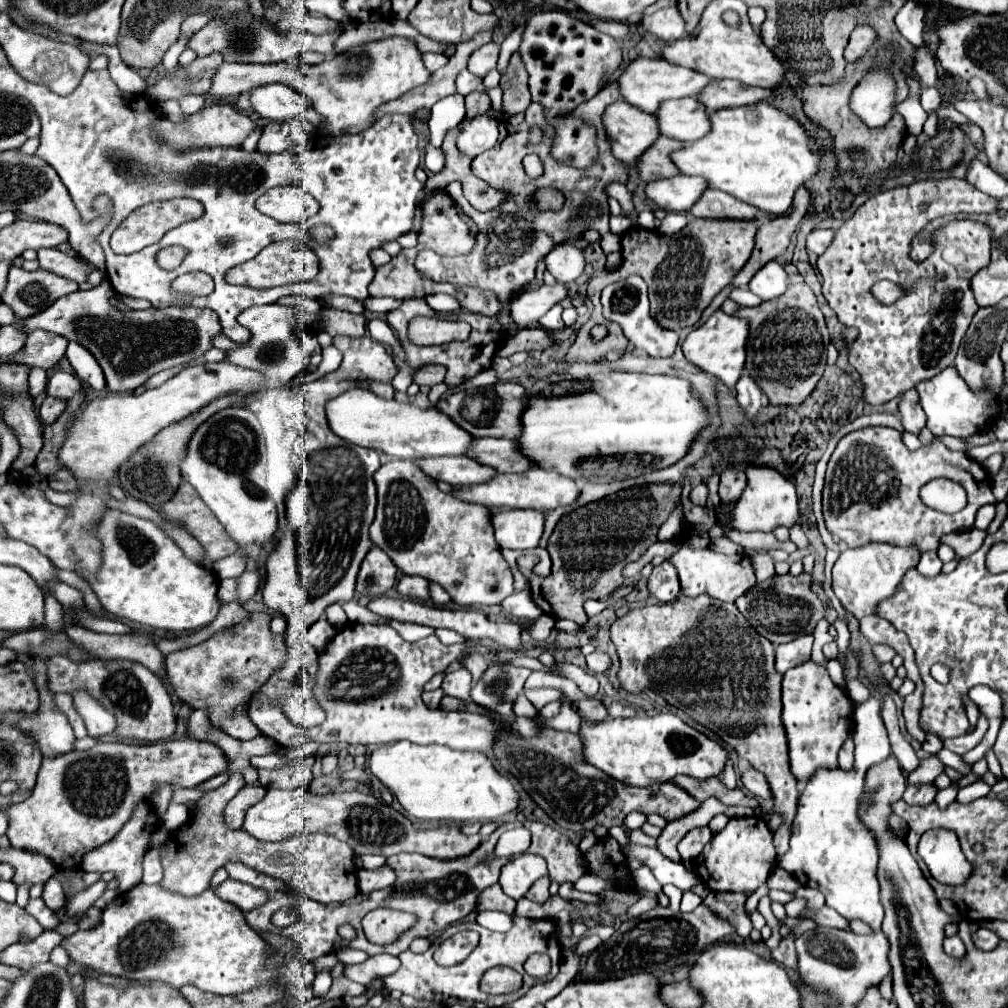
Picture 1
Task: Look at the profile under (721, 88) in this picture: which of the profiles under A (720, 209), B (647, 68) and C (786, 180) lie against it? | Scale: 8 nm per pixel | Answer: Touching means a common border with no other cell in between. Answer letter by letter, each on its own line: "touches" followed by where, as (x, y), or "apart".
A: apart
B: touches (704, 88)
C: touches (740, 106)

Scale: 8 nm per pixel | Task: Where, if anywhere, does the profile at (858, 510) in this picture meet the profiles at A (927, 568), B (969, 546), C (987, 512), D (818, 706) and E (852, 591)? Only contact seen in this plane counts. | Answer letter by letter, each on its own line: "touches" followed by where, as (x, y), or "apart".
A: touches (927, 551)
B: touches (955, 531)
C: touches (979, 509)
D: apart
E: touches (887, 543)

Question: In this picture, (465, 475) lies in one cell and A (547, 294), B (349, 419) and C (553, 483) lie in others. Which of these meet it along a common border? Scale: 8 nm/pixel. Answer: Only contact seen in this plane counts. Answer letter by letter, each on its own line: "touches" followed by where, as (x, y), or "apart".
A: apart
B: touches (440, 456)
C: touches (479, 483)

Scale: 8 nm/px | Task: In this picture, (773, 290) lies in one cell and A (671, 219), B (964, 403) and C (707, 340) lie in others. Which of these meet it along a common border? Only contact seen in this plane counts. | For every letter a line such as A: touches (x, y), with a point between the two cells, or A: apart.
A: apart
B: apart
C: apart

